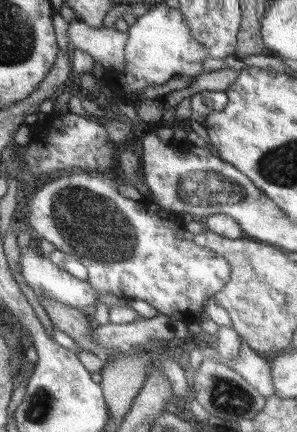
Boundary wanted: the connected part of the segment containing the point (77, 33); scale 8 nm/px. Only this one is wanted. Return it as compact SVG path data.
M80 19L72 20L66 37L73 53L81 52L112 71L126 66L125 46L128 33L113 27L89 27Z

